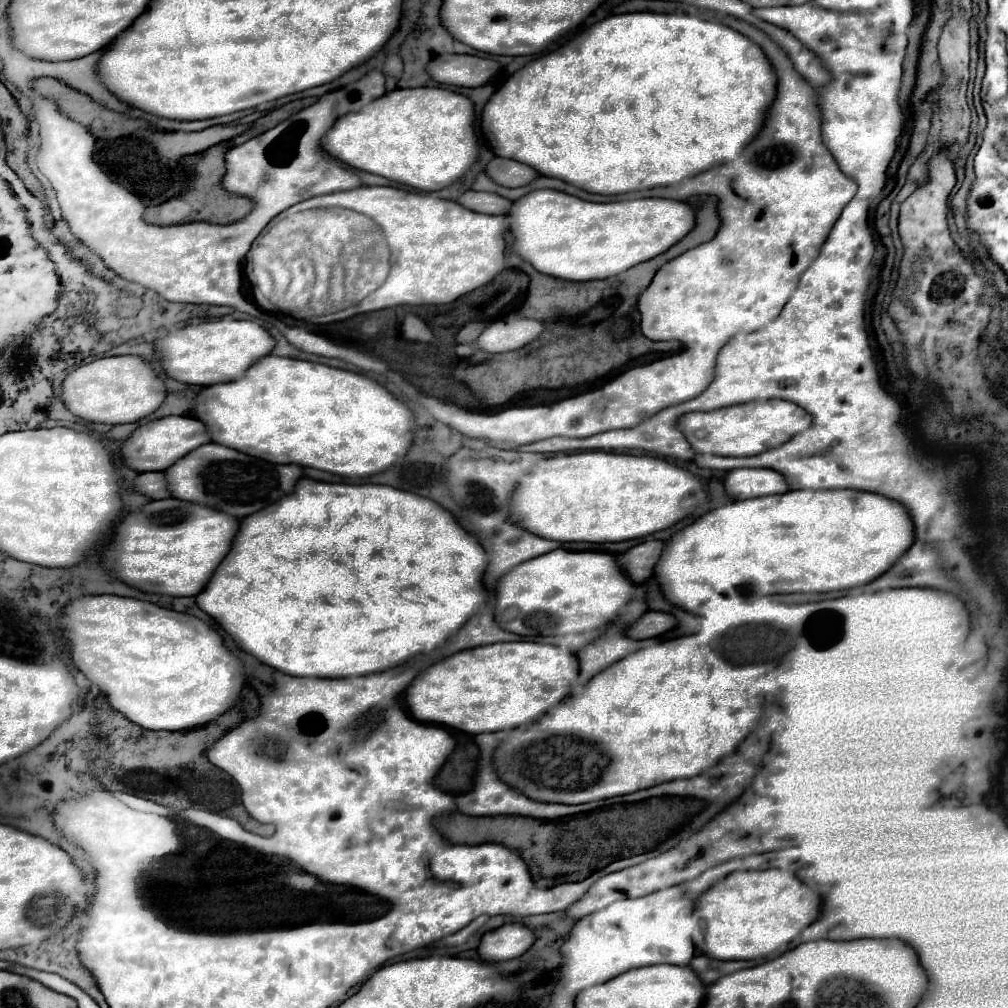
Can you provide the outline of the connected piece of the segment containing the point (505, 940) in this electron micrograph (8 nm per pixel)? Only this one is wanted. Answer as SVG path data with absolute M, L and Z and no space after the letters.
M503 925L481 937L477 953L481 961L499 963L521 957L533 945L533 933L523 925Z

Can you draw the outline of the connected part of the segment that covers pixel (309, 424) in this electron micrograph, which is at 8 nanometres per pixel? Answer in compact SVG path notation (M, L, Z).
M277 355L257 359L257 363L253 363L253 367L249 367L249 371L233 383L203 387L193 399L193 413L205 423L213 443L233 447L245 455L253 455L269 463L295 463L341 477L369 477L395 465L401 457L405 457L415 427L407 405L403 405L377 381L353 371Z

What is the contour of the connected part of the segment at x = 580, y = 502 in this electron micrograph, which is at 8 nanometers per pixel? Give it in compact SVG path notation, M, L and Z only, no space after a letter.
M583 451L549 457L539 469L521 477L509 499L509 519L525 531L551 541L627 541L685 519L705 499L705 485L665 459Z

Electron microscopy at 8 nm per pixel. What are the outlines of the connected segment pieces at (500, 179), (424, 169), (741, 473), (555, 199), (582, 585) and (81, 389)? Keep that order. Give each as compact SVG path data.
M493 157L487 163L485 173L489 179L493 179L503 187L521 187L537 177L537 171L533 171L529 165L517 163L513 159L501 159L501 157Z
M441 87L393 89L359 111L337 119L321 139L337 161L419 191L439 191L457 181L477 161L473 103Z
M733 469L725 475L725 493L731 499L751 499L789 491L783 475L771 469Z
M539 189L513 201L509 213L513 253L531 263L539 273L567 279L607 279L627 271L681 241L695 223L693 211L673 199L633 199L615 203L591 203L579 197Z
M555 549L541 557L519 563L509 573L497 581L497 601L495 601L495 621L501 629L535 637L535 635L567 635L567 633L587 633L603 627L613 619L617 609L625 607L633 595L635 585L619 571L619 565L609 553L573 553L565 549Z
M135 355L103 357L71 371L61 385L61 401L75 415L91 423L135 423L157 411L165 399L165 385L157 373Z

